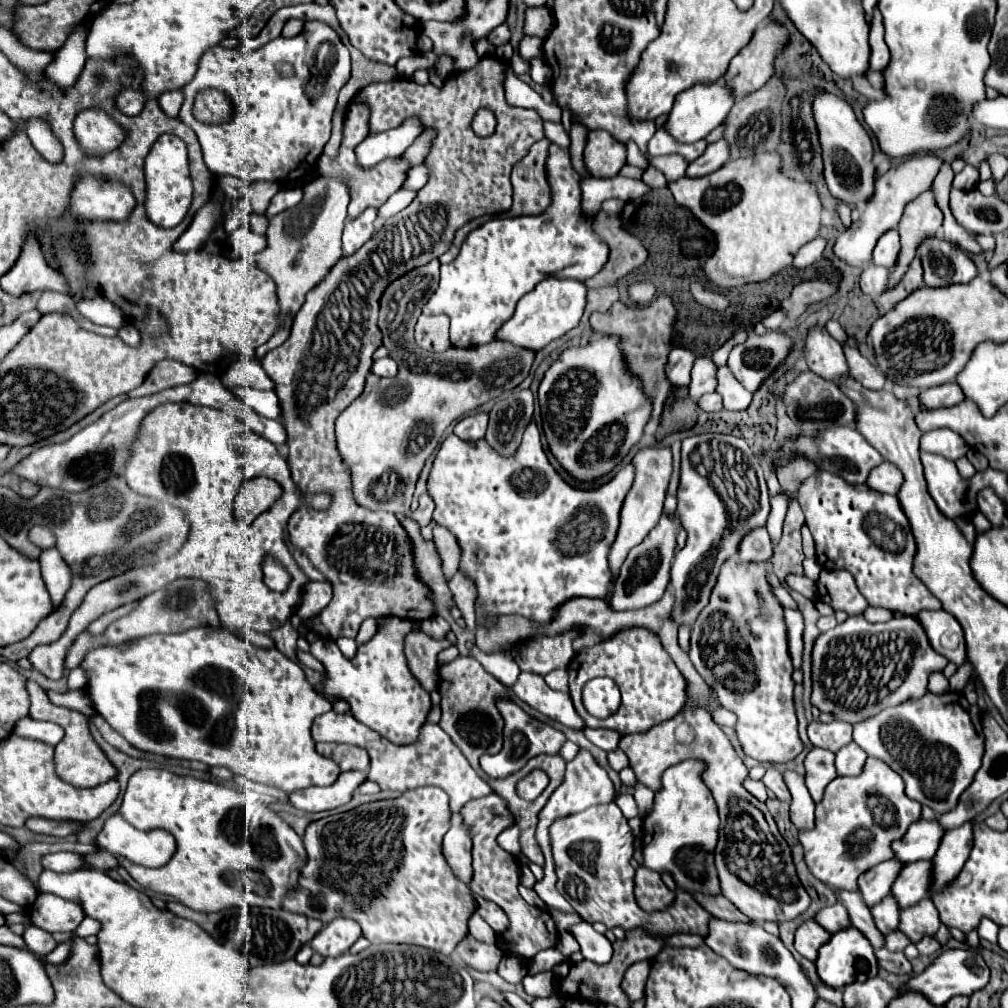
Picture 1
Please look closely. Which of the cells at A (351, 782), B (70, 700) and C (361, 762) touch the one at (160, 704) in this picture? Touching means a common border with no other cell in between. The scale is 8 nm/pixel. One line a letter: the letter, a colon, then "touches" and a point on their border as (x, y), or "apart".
A: touches (316, 785)
B: touches (90, 701)
C: touches (326, 757)

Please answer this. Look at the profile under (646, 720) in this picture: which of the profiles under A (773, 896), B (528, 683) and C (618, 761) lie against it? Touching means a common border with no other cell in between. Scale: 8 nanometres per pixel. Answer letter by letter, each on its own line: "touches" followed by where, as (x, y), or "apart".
A: touches (654, 725)
B: touches (576, 711)
C: apart

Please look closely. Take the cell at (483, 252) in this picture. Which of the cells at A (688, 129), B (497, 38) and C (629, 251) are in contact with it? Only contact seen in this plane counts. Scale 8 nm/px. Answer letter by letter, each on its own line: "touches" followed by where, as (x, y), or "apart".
A: apart
B: apart
C: touches (607, 247)

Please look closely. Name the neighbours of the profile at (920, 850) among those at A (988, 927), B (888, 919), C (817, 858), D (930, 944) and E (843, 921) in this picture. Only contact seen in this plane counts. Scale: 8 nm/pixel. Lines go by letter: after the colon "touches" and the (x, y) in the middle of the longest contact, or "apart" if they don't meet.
A: apart
B: apart
C: touches (901, 837)
D: apart
E: apart

